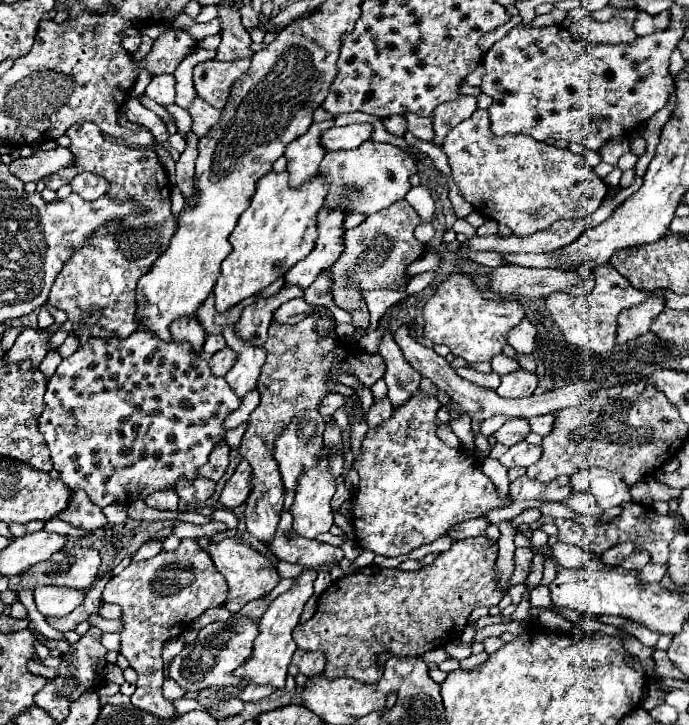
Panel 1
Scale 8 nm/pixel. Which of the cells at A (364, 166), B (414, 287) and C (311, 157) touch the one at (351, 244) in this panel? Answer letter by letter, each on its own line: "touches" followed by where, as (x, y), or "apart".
A: touches (386, 207)
B: touches (407, 285)
C: apart

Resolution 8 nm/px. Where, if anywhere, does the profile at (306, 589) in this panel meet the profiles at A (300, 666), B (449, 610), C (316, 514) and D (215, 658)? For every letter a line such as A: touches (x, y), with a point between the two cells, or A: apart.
A: touches (291, 660)
B: touches (292, 636)
C: apart
D: touches (249, 654)

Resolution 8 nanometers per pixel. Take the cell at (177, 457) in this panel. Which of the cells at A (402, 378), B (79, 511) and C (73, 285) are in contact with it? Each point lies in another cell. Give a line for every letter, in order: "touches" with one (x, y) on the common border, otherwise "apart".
A: apart
B: touches (88, 497)
C: touches (110, 339)

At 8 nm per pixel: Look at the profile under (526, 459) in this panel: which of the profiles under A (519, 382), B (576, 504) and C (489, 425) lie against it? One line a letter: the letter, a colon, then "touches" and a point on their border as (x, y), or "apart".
A: apart
B: apart
C: apart

